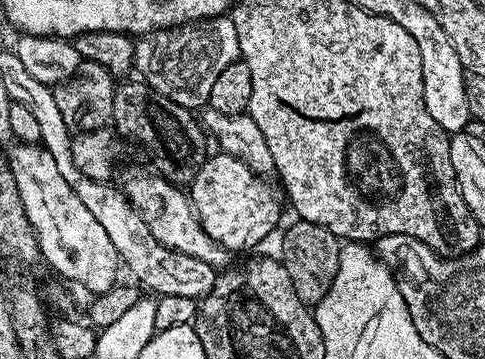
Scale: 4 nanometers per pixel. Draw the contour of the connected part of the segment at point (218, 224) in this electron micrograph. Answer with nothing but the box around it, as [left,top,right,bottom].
[189,151,279,251]

